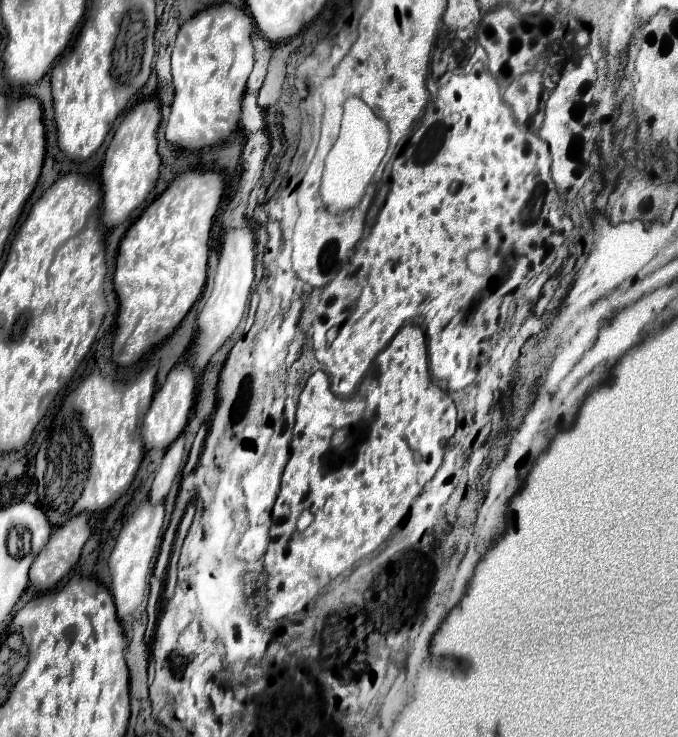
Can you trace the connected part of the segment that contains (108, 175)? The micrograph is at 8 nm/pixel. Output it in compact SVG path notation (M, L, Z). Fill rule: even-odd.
M142 100L128 110L120 126L114 132L114 138L106 150L102 164L102 222L108 228L122 224L154 190L160 174L160 156L156 130L160 124L160 108L154 100Z

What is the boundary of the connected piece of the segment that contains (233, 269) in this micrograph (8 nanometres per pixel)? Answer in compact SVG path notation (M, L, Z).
M250 228L228 230L222 238L222 250L220 250L218 270L216 270L216 278L214 278L214 288L212 288L212 294L210 294L208 302L204 304L202 312L198 314L198 340L190 354L190 358L194 360L192 364L200 372L206 368L206 364L214 356L214 352L232 336L232 332L236 330L236 326L240 324L240 320L248 308L250 286L254 280L254 256L256 256L254 248L256 248L256 240L254 240L254 232Z

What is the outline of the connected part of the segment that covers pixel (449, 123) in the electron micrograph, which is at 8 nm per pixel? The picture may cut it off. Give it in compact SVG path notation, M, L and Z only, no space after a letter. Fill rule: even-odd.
M476 62L470 74L452 76L448 84L438 90L436 102L448 106L446 116L438 110L432 118L422 120L420 128L416 128L408 144L396 156L384 208L380 210L370 236L356 246L356 252L348 262L348 274L356 276L358 282L360 278L372 282L376 306L372 306L368 314L356 318L356 298L352 298L352 294L344 294L344 290L322 290L320 294L316 320L312 324L312 340L316 360L324 366L336 396L352 396L372 360L406 322L418 316L424 318L430 374L436 380L446 382L448 390L464 390L476 378L478 362L486 352L490 354L498 342L502 296L508 294L508 290L514 290L510 286L514 286L516 280L522 280L524 274L536 276L550 268L558 248L572 232L572 220L564 214L564 204L550 178L548 146L540 142L538 134L516 124L510 106L502 100L500 88L482 62ZM480 248L500 250L500 278L488 280L486 276L470 272L466 256Z

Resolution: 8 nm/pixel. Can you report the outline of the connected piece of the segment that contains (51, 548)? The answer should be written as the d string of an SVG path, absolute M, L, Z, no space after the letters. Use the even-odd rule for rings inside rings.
M88 514L70 518L64 526L56 528L44 550L36 556L30 568L30 584L40 592L56 588L56 584L74 568L80 558L82 546L90 538Z

